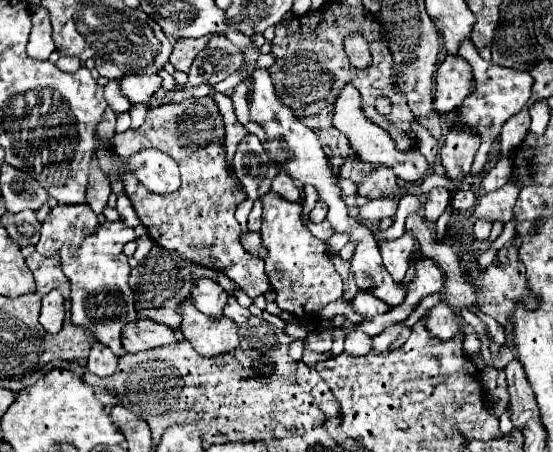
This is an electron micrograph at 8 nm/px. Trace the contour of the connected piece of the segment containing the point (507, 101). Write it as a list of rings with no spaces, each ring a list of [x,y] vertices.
[[[463,41],[459,55],[471,65],[473,79],[475,79],[475,93],[473,97],[467,97],[467,101],[463,101],[457,111],[447,115],[447,127],[453,127],[453,123],[459,127],[467,127],[475,131],[483,143],[493,143],[499,137],[505,121],[517,115],[521,107],[527,103],[527,99],[531,97],[533,79],[529,73],[519,73],[515,69],[499,67],[485,61],[471,41]]]

